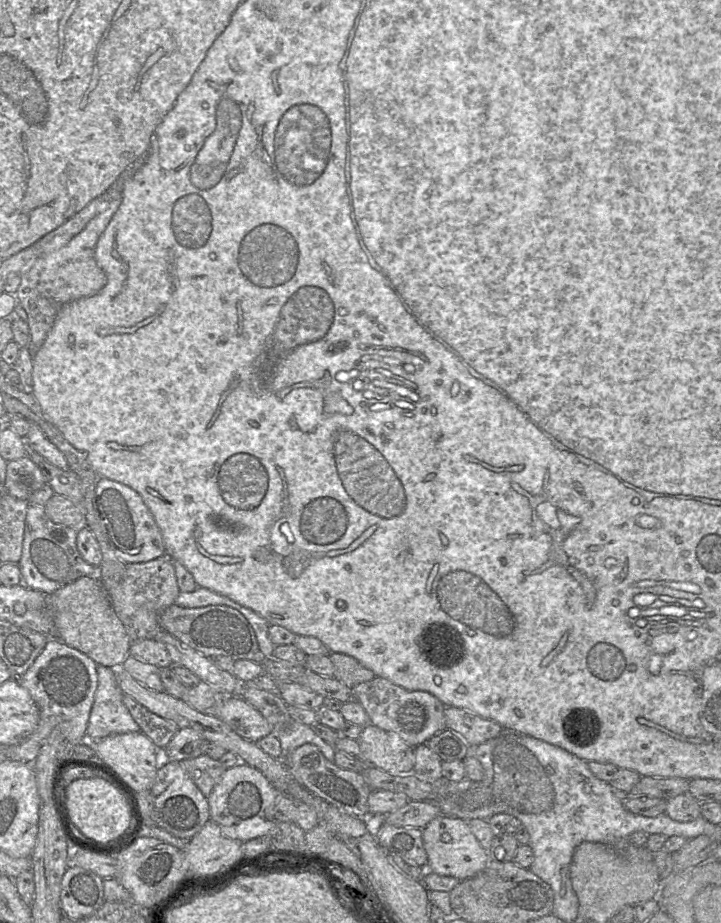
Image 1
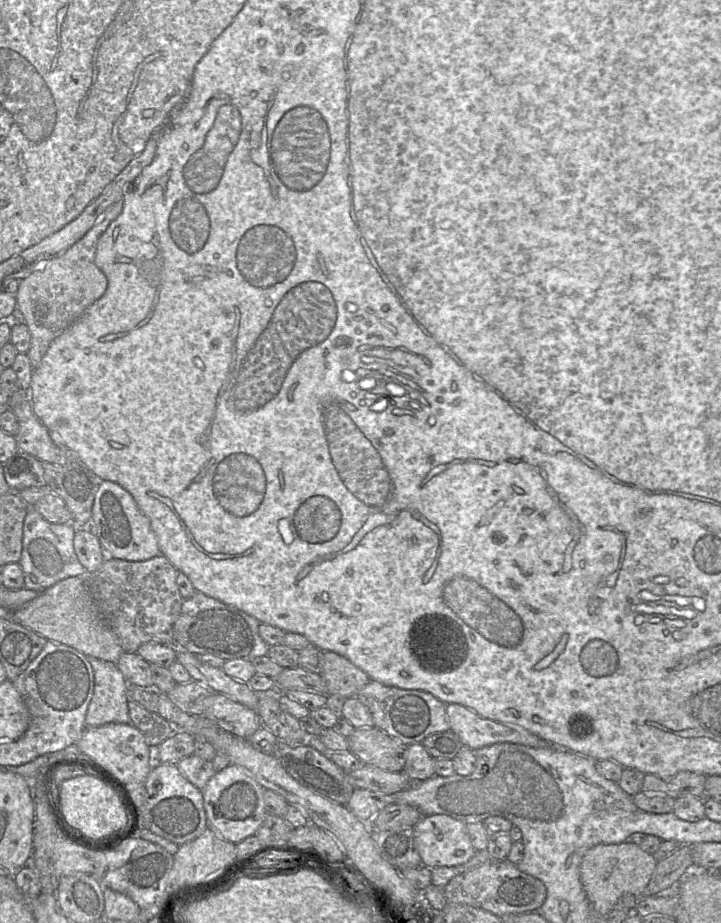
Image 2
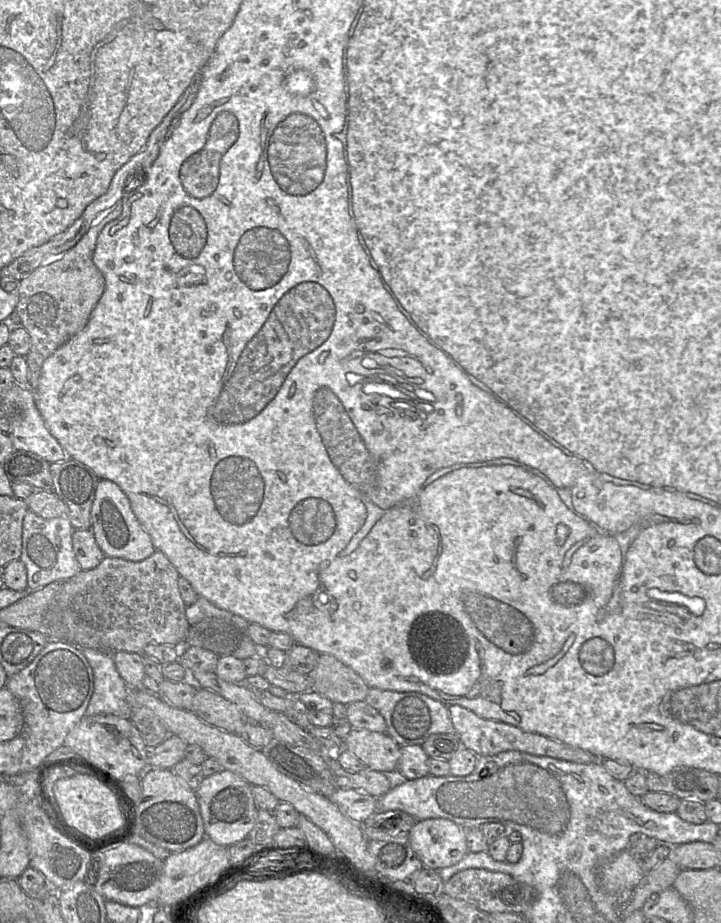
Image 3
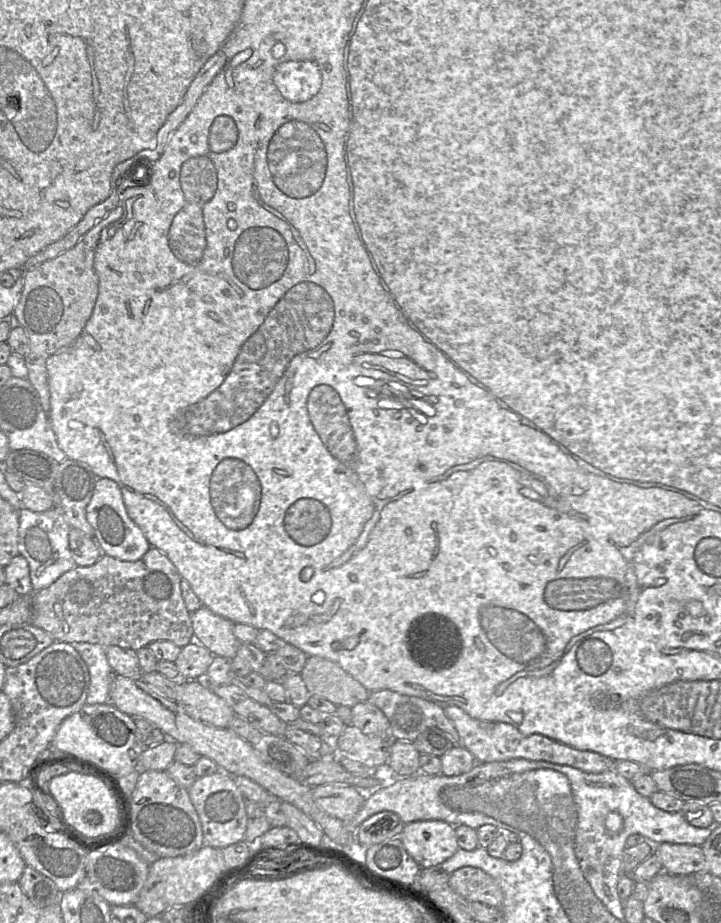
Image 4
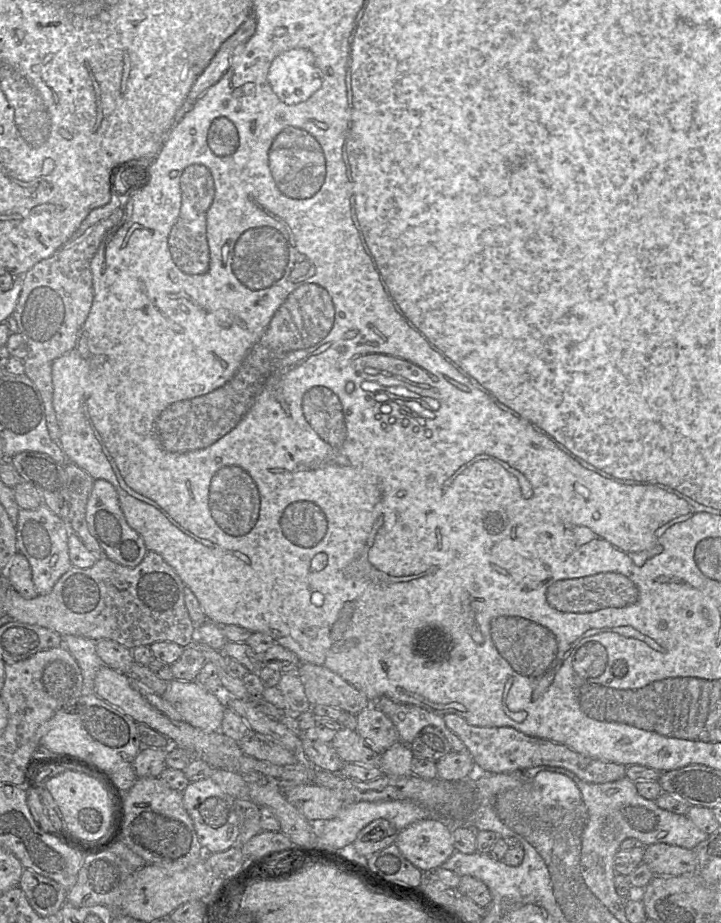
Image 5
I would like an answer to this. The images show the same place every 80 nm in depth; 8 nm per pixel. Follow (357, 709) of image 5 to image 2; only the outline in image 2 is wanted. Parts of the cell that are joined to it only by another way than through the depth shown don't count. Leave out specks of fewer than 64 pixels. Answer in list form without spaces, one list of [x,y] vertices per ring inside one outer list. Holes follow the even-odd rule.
[[[323,651],[320,676],[326,684],[328,695],[352,698],[370,680],[369,676],[347,658],[331,651]]]

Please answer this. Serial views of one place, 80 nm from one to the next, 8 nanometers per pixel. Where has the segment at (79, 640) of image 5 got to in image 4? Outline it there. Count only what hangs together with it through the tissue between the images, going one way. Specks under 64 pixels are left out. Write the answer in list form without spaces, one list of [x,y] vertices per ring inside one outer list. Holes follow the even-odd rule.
[[[87,642],[71,644],[88,667],[90,683],[86,704],[110,703],[110,685],[114,674],[110,667],[105,647]]]

